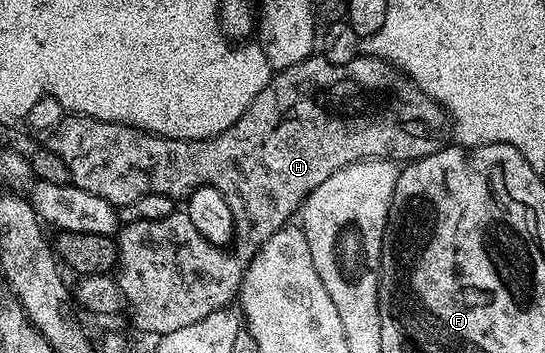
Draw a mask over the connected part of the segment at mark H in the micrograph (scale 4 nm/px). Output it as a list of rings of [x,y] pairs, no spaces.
[[[312,56],[301,60],[301,64],[293,64],[289,68],[272,73],[263,91],[253,100],[253,104],[249,104],[249,108],[243,115],[229,128],[225,128],[225,132],[221,132],[216,138],[162,138],[160,134],[150,134],[148,130],[139,130],[135,126],[126,126],[120,122],[106,122],[105,120],[90,118],[84,114],[76,114],[64,117],[63,121],[50,131],[49,148],[53,152],[57,152],[57,156],[61,156],[61,160],[65,160],[65,164],[71,166],[72,183],[84,189],[85,192],[93,193],[94,196],[104,197],[109,204],[116,208],[127,206],[133,200],[150,194],[165,194],[171,199],[183,200],[198,186],[215,186],[217,192],[221,192],[225,196],[231,209],[231,215],[235,221],[234,237],[247,234],[247,246],[255,246],[255,242],[260,242],[263,246],[265,240],[269,240],[269,236],[273,236],[281,227],[292,221],[291,213],[294,210],[296,213],[306,202],[307,197],[315,191],[317,184],[329,180],[329,176],[333,176],[333,172],[337,172],[354,162],[364,162],[367,158],[414,160],[436,154],[438,150],[443,149],[445,145],[443,133],[448,133],[448,130],[449,115],[447,110],[423,93],[402,70],[391,65],[385,59],[358,56],[347,64],[333,64],[330,58]]]

